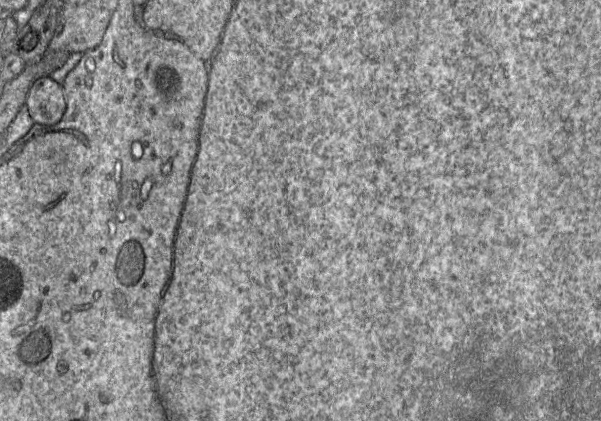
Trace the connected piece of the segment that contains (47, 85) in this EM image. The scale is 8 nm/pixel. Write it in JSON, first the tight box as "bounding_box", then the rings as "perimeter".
{"bounding_box":[25,76,66,126],"perimeter":[[[49,76],[36,79],[28,91],[25,105],[35,123],[47,126],[57,124],[66,110],[62,85]]]}

